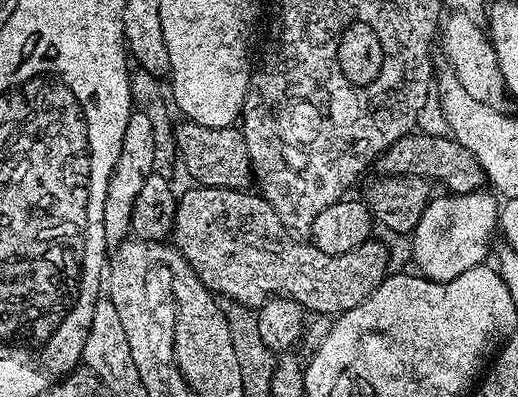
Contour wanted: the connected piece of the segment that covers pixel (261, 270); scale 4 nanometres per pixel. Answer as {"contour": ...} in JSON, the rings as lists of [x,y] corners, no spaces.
{"contour":[[[192,186],[193,189],[181,193],[177,202],[176,218],[173,221],[173,232],[171,234],[174,246],[180,250],[182,255],[187,259],[191,267],[195,270],[200,281],[214,295],[221,297],[229,297],[237,300],[241,304],[252,307],[260,307],[269,300],[270,297],[289,297],[297,302],[302,309],[308,312],[327,312],[334,315],[340,315],[351,311],[351,307],[359,307],[359,303],[363,303],[382,283],[385,282],[387,274],[390,272],[389,253],[387,247],[378,239],[370,239],[363,242],[359,247],[355,247],[346,253],[324,253],[322,249],[318,249],[316,244],[308,243],[305,240],[298,239],[294,234],[290,233],[288,227],[279,219],[279,215],[275,215],[275,211],[271,207],[271,203],[267,203],[265,198],[253,191],[244,189],[214,189],[212,186]]]}

